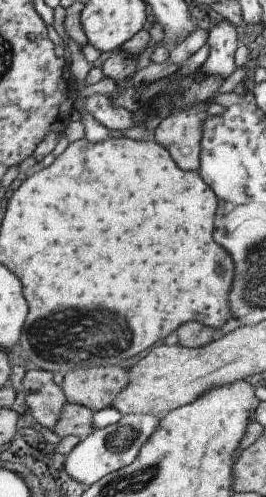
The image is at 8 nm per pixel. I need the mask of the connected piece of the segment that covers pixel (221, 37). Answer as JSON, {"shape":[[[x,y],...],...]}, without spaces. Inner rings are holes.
{"shape":[[[229,20],[219,21],[208,33],[209,55],[201,67],[202,73],[229,77],[235,71],[235,50],[239,46],[237,31]]]}

